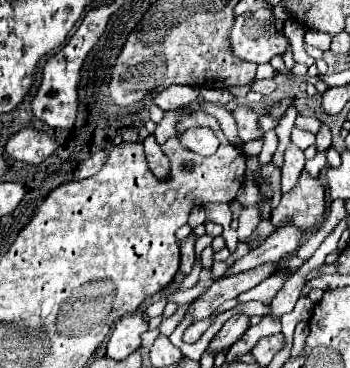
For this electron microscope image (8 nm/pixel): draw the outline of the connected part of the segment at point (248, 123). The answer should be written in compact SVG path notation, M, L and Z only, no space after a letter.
M235 107L235 111L231 111L235 121L237 121L237 131L241 141L251 141L251 139L259 139L263 137L261 131L257 131L257 113L251 107Z

